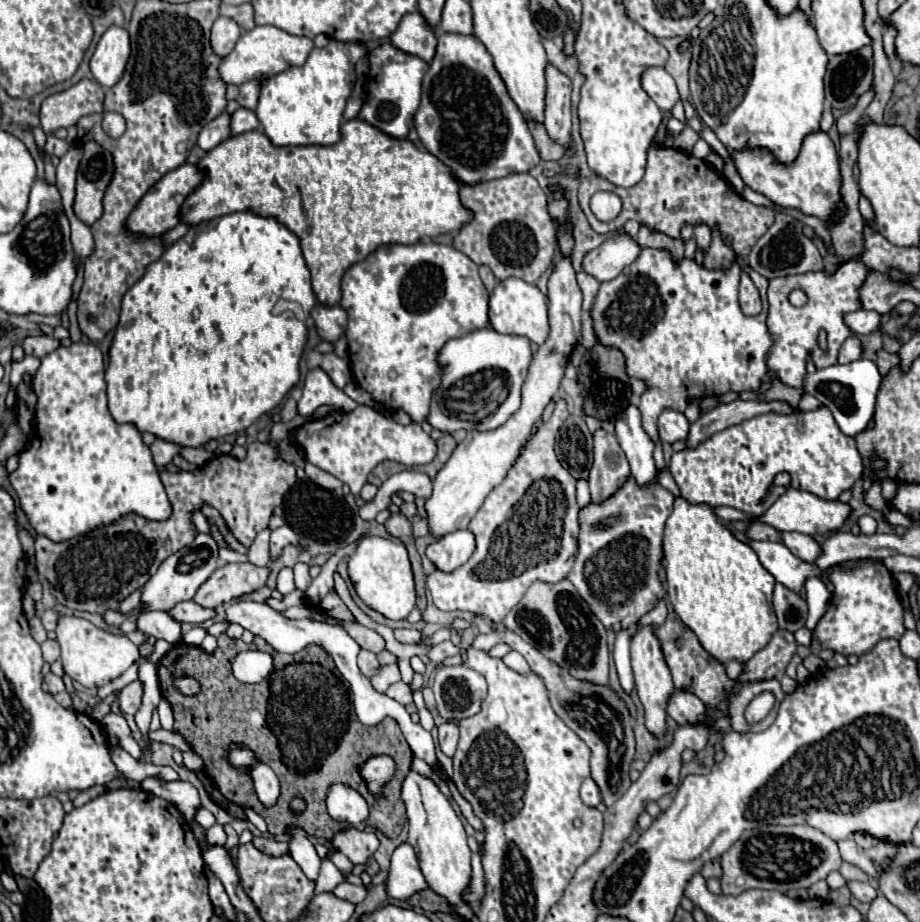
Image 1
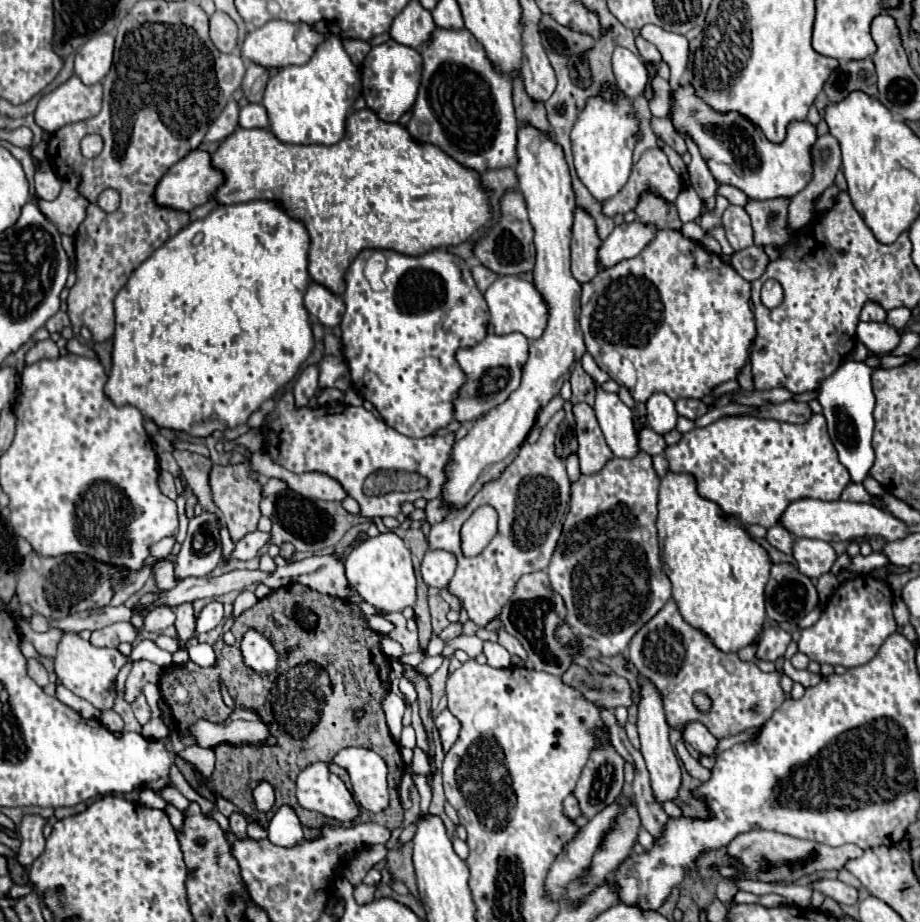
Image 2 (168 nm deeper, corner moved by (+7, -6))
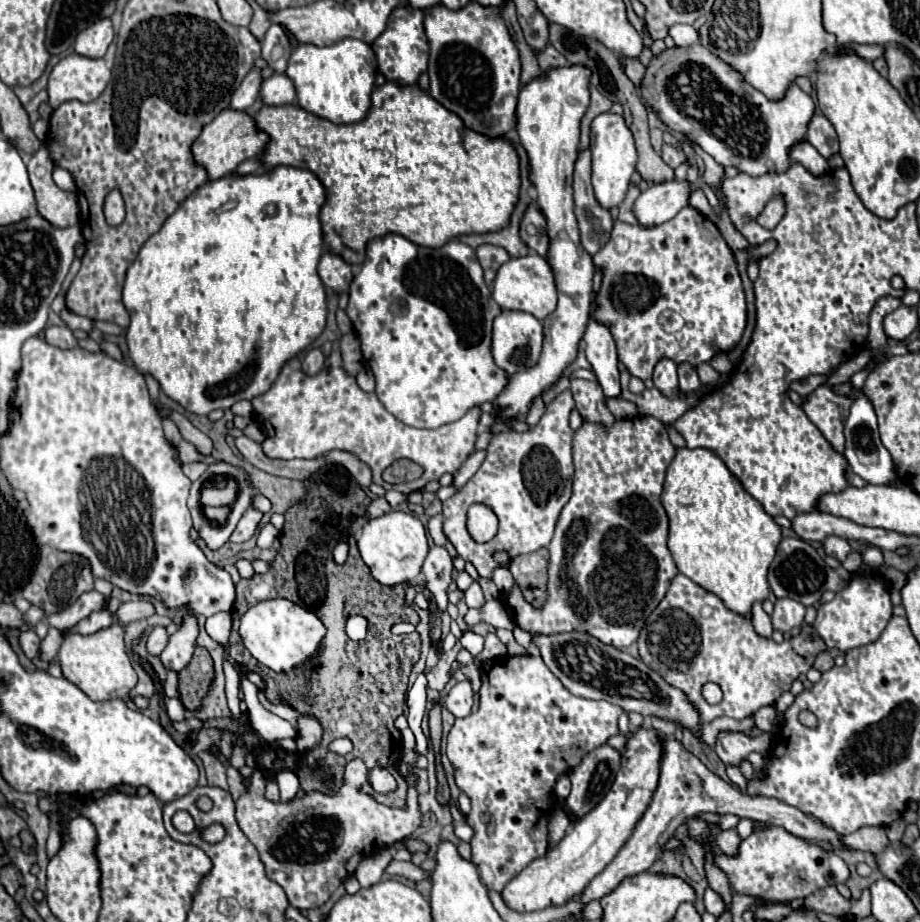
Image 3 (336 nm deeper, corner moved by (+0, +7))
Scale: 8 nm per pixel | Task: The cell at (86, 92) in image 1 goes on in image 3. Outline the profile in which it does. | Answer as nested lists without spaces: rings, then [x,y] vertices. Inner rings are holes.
[[[115,45],[109,47],[109,51],[105,53],[105,57],[101,59],[87,59],[83,55],[71,53],[65,59],[61,59],[55,69],[49,75],[49,85],[47,85],[47,93],[49,93],[49,105],[53,109],[57,109],[59,105],[67,103],[67,101],[81,101],[81,103],[91,103],[95,101],[107,87],[109,79],[111,79],[111,69],[113,69],[113,55],[115,55]]]

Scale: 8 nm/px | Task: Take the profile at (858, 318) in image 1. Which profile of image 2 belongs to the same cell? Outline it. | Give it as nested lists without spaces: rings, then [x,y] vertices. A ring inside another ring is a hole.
[[[860,322],[856,336],[858,342],[862,342],[870,352],[880,356],[890,354],[900,342],[900,332],[886,322]]]

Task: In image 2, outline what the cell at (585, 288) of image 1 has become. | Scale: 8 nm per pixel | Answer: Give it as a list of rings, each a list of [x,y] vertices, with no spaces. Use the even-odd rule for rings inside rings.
[[[574,210],[574,228],[572,228],[572,274],[574,278],[584,284],[590,282],[598,270],[598,248],[602,246],[602,240],[596,232],[594,218],[582,210]]]

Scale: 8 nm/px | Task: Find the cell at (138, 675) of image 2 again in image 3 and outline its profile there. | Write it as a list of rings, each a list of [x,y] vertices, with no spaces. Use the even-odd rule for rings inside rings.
[[[155,627],[147,639],[147,651],[151,655],[161,655],[161,651],[167,647],[169,635],[165,633],[165,627]]]

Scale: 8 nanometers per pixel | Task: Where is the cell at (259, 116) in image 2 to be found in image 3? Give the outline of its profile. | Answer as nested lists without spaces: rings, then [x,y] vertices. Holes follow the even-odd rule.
[[[273,75],[261,85],[261,101],[265,105],[291,105],[295,103],[293,83],[285,79],[285,75]]]

